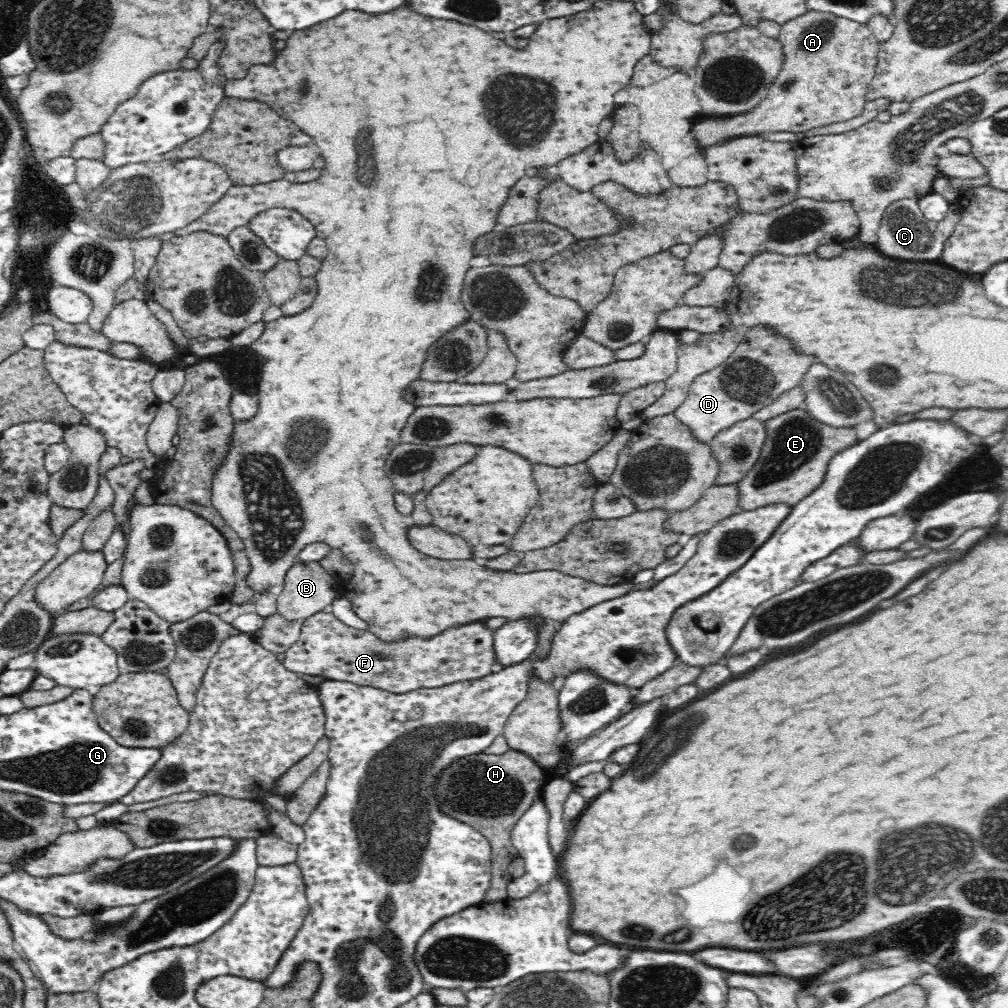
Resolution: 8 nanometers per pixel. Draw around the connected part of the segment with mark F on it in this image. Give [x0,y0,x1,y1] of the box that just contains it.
[283,611,502,694]

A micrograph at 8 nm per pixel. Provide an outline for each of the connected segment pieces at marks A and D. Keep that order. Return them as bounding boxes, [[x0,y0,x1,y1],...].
[[690,10,879,149],[673,327,820,443]]

